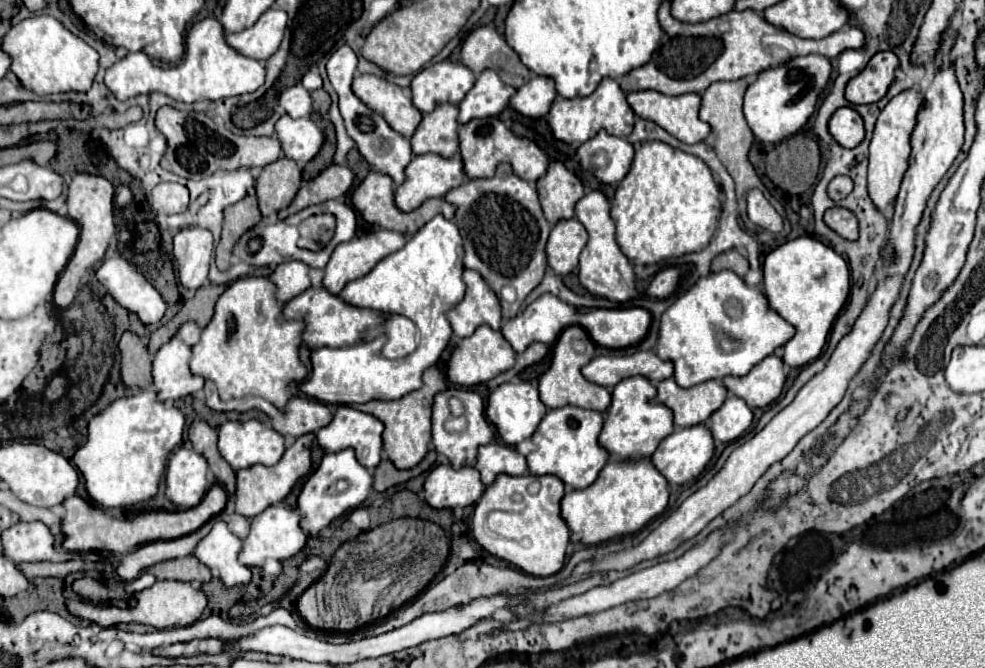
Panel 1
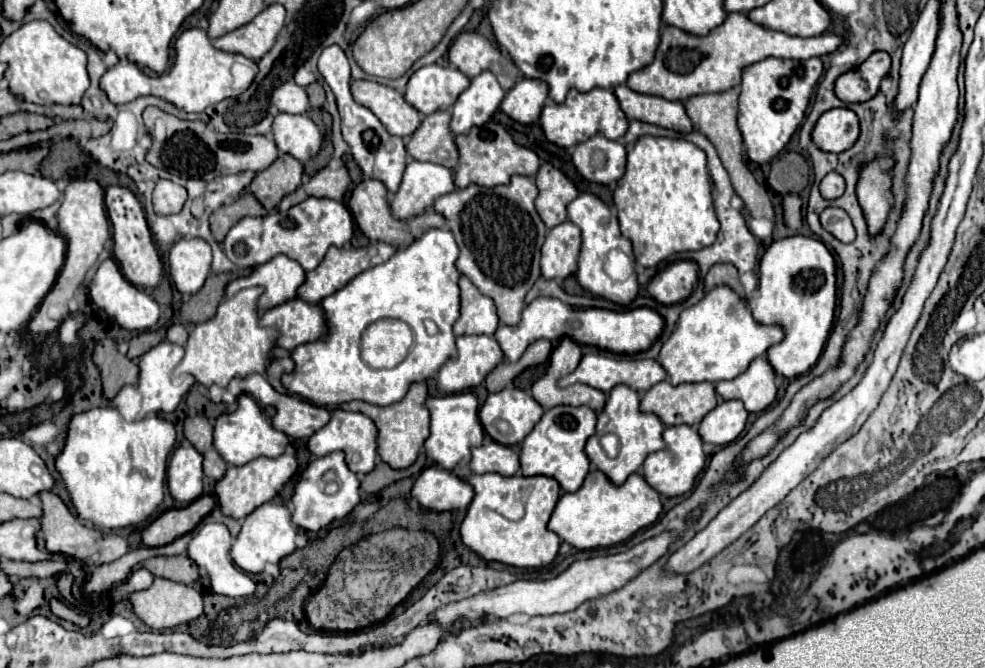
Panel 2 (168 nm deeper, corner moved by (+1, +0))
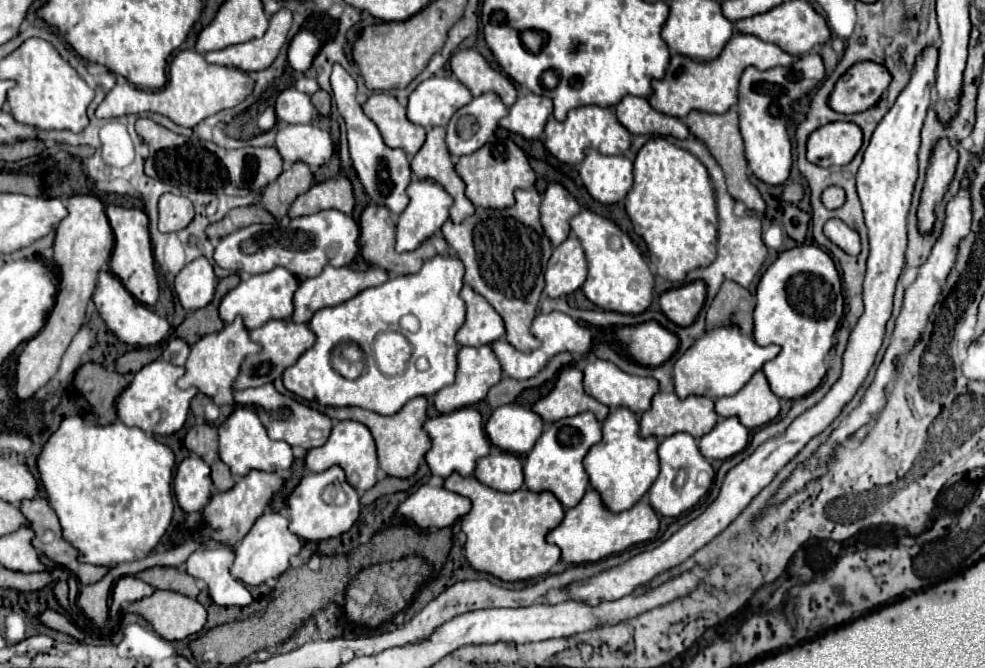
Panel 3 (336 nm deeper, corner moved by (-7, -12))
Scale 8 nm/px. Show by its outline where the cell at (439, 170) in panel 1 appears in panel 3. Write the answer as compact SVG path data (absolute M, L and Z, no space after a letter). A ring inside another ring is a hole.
M412 180L406 192L408 192L410 204L400 214L398 224L396 224L396 252L416 250L430 236L440 232L442 224L448 220L448 210L452 206L452 196L442 186L438 186L430 180Z

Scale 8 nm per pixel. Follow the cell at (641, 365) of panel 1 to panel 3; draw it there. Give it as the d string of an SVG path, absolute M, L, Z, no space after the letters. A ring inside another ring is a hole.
M594 360L588 362L584 372L584 392L598 402L606 404L608 408L628 408L634 414L642 414L650 408L652 396L658 392L658 382L654 378L640 378L640 376L630 376L622 372L618 366L614 366L608 360Z

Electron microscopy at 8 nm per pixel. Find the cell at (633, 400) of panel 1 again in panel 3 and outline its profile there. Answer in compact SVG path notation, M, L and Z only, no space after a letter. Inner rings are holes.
M616 408L602 422L602 440L590 448L584 458L584 468L590 476L590 486L600 494L602 504L618 514L630 510L648 492L660 472L658 464L658 440L638 436L636 414L628 408Z

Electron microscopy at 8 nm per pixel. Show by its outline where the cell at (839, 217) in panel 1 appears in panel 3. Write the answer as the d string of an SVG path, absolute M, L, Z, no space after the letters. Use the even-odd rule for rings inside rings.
M832 218L824 224L824 234L836 244L840 246L846 254L860 254L860 236L850 228L846 226L842 220L838 218Z

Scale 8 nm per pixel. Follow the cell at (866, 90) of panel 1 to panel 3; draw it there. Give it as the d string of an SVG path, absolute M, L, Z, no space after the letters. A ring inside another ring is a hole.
M864 60L848 68L848 72L836 82L828 104L832 110L842 114L854 114L872 108L884 90L888 88L892 76L882 64Z

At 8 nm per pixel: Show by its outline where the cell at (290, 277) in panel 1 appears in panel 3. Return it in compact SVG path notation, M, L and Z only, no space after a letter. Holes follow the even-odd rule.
M276 266L270 272L250 276L246 280L242 280L236 288L232 288L222 298L222 302L220 302L220 318L224 320L224 324L232 324L236 316L242 316L246 330L260 328L268 320L286 320L294 312L292 296L296 292L296 288L298 288L298 278L292 272L288 272L288 270L280 268L280 266Z

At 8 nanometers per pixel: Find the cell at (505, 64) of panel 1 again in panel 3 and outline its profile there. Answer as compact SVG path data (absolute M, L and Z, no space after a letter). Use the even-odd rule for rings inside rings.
M474 48L458 50L450 58L450 68L454 76L472 92L472 96L494 92L500 96L506 108L510 108L518 98L512 80L502 72L490 68L490 64Z

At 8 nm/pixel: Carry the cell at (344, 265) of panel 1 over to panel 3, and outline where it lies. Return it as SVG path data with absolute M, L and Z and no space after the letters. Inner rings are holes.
M326 266L320 276L314 276L314 278L306 278L300 282L296 294L294 294L294 314L292 314L292 320L298 322L298 324L304 324L312 318L314 312L318 312L320 308L326 308L326 306L336 306L336 304L342 304L350 298L354 298L358 292L366 290L366 288L374 288L374 286L380 286L388 280L388 272L380 270L380 268L372 268L372 270L366 270L366 272L354 272L350 270L349 266L334 268L334 266Z

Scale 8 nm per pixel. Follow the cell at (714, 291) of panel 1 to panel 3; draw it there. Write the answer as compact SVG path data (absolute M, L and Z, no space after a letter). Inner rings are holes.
M736 326L716 328L698 338L674 364L674 392L678 398L686 396L706 396L722 398L736 394L756 370L760 370L768 360L776 358L778 346L758 346L750 336L740 334Z

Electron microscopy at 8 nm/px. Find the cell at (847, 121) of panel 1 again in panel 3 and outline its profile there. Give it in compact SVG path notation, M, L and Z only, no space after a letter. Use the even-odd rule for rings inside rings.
M830 122L816 128L806 140L808 162L830 168L846 166L862 146L862 130L852 122Z

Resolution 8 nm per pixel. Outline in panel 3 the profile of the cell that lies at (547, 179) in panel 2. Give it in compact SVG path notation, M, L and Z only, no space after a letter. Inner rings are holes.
M550 184L540 206L540 222L552 246L560 246L570 234L570 220L580 212L574 196L560 184Z

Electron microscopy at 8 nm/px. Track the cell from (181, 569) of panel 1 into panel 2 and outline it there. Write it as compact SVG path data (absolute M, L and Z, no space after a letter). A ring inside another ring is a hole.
M156 556L144 560L140 566L150 570L154 576L184 582L188 586L198 580L198 566L188 556Z

